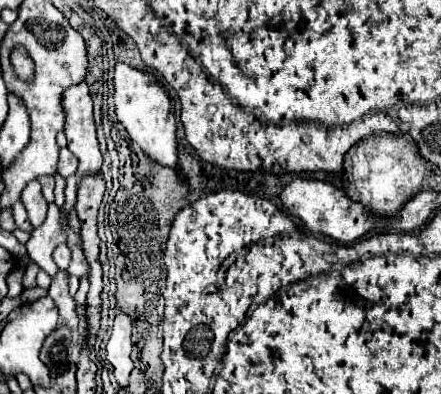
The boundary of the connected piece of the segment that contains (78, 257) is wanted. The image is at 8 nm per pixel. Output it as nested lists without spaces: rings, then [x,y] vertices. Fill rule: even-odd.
[[[67,243],[71,253],[73,253],[73,259],[71,259],[71,267],[69,267],[69,273],[73,275],[79,275],[79,277],[85,277],[89,273],[89,263],[85,261],[85,255],[81,251],[81,247],[77,243]]]

